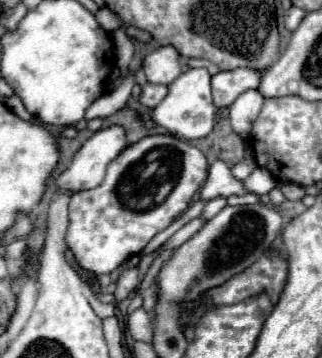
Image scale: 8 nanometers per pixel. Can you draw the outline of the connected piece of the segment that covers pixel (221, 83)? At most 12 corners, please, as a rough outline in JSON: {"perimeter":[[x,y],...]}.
{"perimeter":[[219,71],[211,77],[213,103],[229,107],[255,89],[261,73]]}

